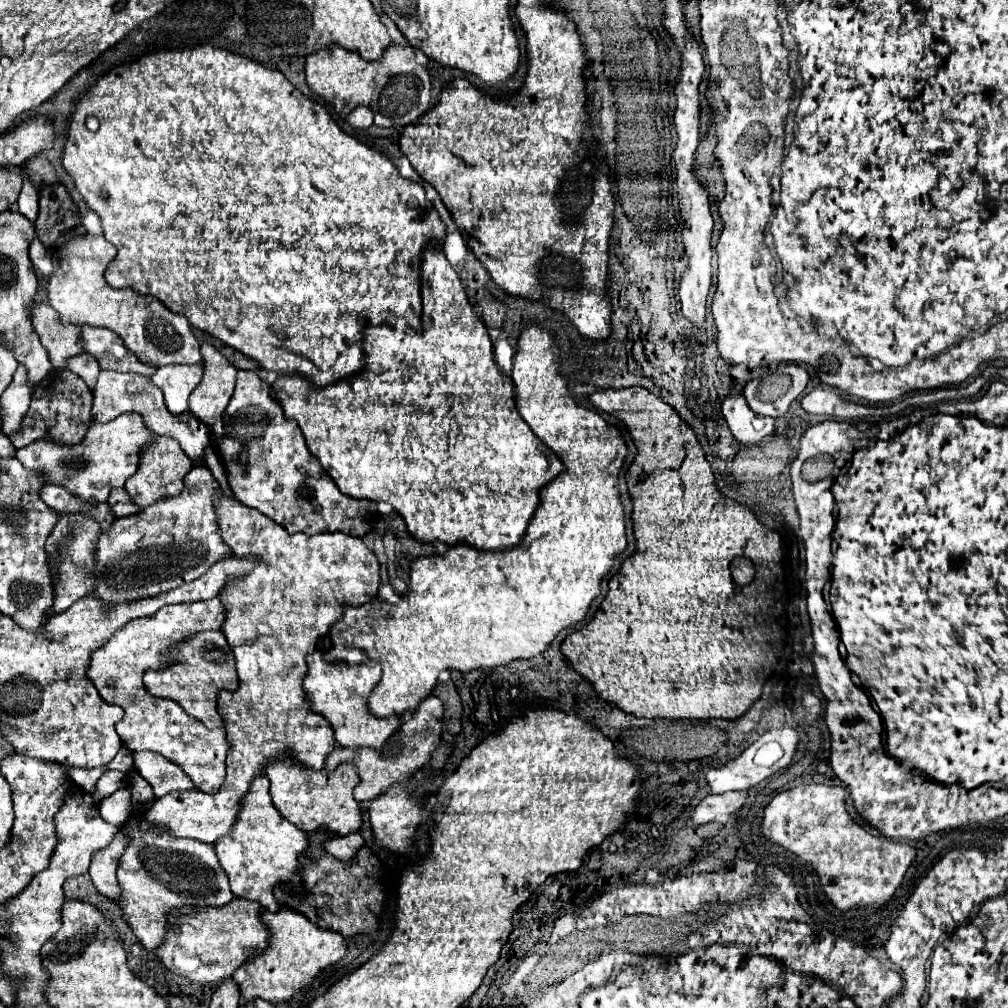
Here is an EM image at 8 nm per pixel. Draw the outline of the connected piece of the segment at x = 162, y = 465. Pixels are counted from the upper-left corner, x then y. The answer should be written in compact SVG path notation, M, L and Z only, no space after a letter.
M154 436L150 444L140 448L140 464L134 476L126 480L126 492L130 494L132 502L140 508L146 508L160 498L170 498L182 492L182 478L192 468L192 460L184 454L180 444L168 436Z

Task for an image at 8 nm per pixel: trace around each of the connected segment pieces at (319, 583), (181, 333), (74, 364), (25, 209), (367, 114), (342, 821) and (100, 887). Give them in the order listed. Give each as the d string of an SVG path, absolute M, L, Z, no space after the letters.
M218 496L216 498L216 516L218 528L222 532L222 540L230 546L234 558L248 558L256 556L256 568L248 572L248 576L230 580L224 590L220 590L220 602L226 610L226 620L222 624L222 632L234 652L236 668L238 668L238 690L224 690L218 696L218 712L224 720L226 740L230 744L228 760L226 760L226 778L216 794L204 794L200 790L184 790L172 792L158 798L146 818L158 822L170 830L172 836L180 838L194 838L200 842L214 844L220 836L228 834L236 812L240 808L240 798L248 792L250 782L254 776L262 774L262 768L270 762L270 758L284 758L290 754L294 760L302 762L306 768L320 770L324 768L328 752L334 750L334 732L324 716L310 710L306 692L304 692L304 678L306 678L306 656L314 652L316 640L328 634L330 624L340 618L342 606L362 606L376 598L378 592L378 560L376 556L364 546L360 538L334 532L334 534L288 534L276 522L264 518L258 510L252 510L240 504L232 496Z
M72 234L66 244L54 250L54 272L48 278L48 302L58 312L60 322L108 328L146 364L166 366L202 362L200 344L184 316L170 312L154 296L138 294L132 288L116 290L106 284L104 270L114 256L116 248L102 234Z
M84 352L84 354L80 354L80 356L70 358L68 368L70 368L74 374L78 374L78 376L90 386L90 390L94 390L94 386L96 386L96 376L98 376L100 366L98 366L98 362L96 362L90 354Z
M24 178L24 184L22 184L20 198L18 198L18 206L20 206L20 214L24 214L28 220L36 222L36 216L38 216L38 190L26 178Z
M360 106L360 108L354 108L350 114L348 114L348 118L346 118L346 122L350 124L350 126L354 126L354 128L368 128L368 126L372 126L372 110L370 108L364 108L364 106Z
M272 760L272 764L268 764L268 768L264 770L264 776L270 780L270 796L274 806L286 820L296 824L300 830L312 832L320 826L326 826L338 836L358 832L362 816L358 802L352 796L352 790L360 780L352 764L340 764L332 772L308 772L306 768L300 768L300 764L292 764L292 760Z
M120 830L114 836L110 846L102 848L100 852L96 852L92 856L92 864L88 870L96 890L112 900L116 900L116 896L120 896L120 886L116 882L116 868L118 868L118 858L124 852L124 846L128 844L128 840L130 838L124 834L124 830Z

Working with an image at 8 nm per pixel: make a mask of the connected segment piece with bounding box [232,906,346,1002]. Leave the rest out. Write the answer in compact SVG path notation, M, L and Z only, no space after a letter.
M280 906L278 912L268 912L260 908L260 920L268 928L268 948L260 952L260 956L252 956L244 968L236 970L232 980L238 984L244 1000L262 998L268 1002L286 1002L294 992L308 986L320 970L338 962L346 954L344 936L332 930L316 928L312 920L294 912L288 906Z

